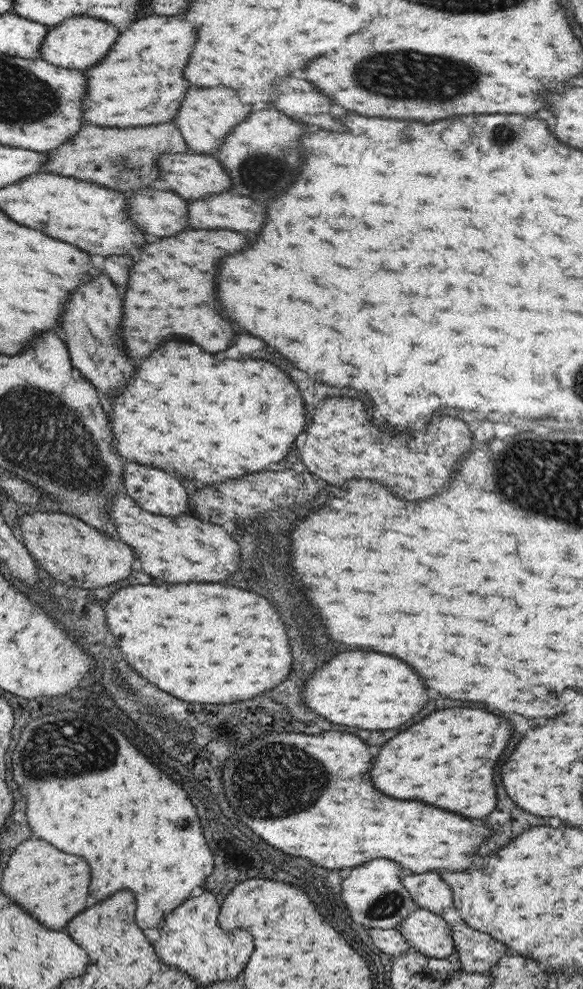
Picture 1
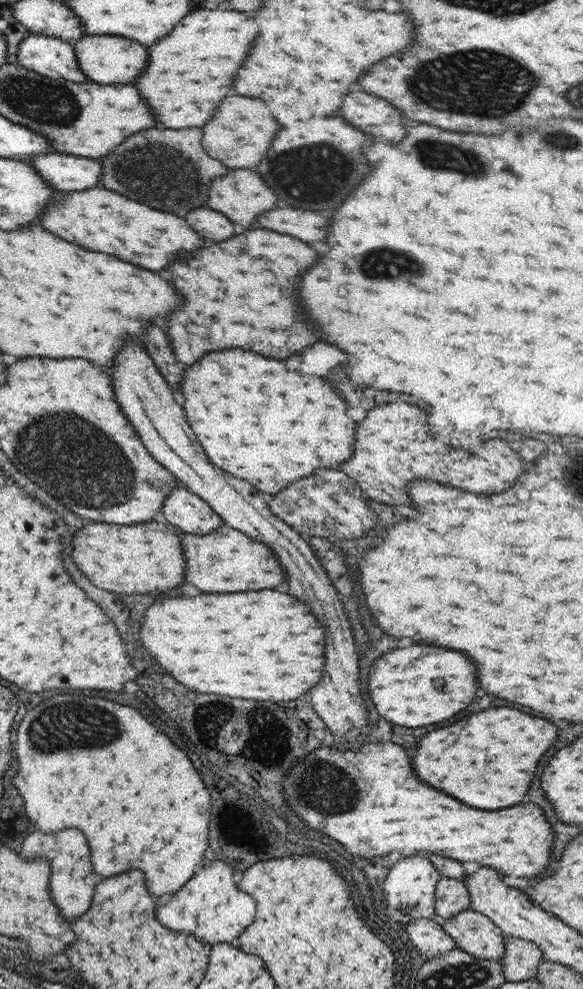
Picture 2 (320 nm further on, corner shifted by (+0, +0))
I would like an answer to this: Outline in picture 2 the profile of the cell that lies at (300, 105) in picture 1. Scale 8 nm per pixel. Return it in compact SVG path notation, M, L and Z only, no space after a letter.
M364 92L348 94L340 112L340 116L354 124L356 129L392 144L406 137L406 118L403 114L384 98Z

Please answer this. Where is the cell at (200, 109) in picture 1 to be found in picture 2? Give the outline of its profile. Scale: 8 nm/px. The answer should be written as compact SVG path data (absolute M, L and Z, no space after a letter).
M228 96L228 100L222 102L218 112L214 114L214 120L210 120L210 124L202 128L201 143L211 157L222 161L229 169L254 170L268 154L280 126L264 100Z

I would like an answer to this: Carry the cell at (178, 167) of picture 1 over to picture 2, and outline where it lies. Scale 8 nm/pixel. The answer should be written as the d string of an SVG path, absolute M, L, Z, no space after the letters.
M229 169L224 176L214 179L209 186L208 207L232 218L232 222L242 224L246 228L252 228L258 214L272 210L278 206L278 198L274 189L270 188L262 175L253 169Z

